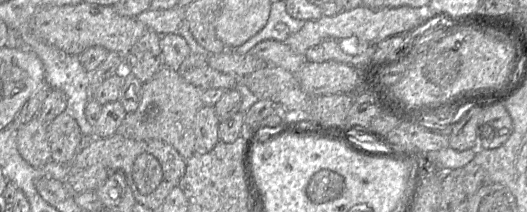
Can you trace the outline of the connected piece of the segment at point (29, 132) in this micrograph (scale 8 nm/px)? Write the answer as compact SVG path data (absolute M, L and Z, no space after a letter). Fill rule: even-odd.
M36 116L18 130L17 147L23 159L34 168L43 168L52 159L47 126Z

